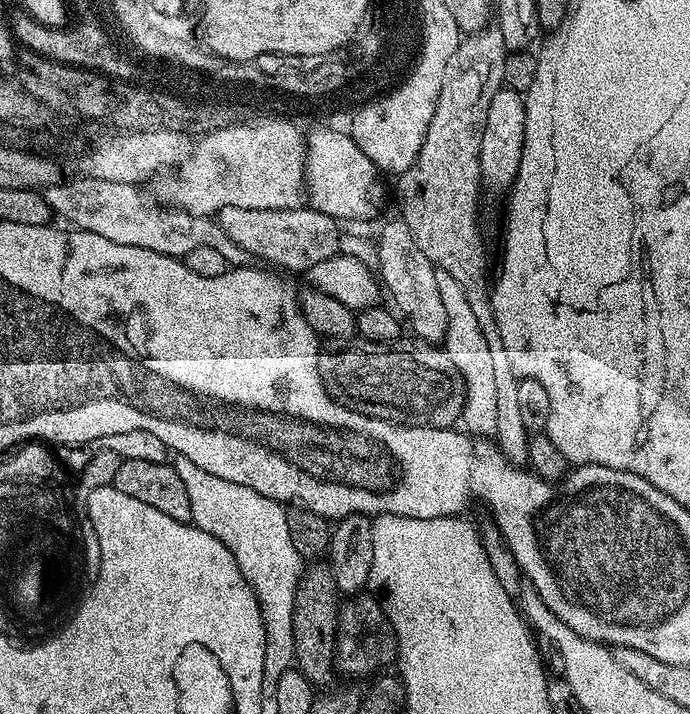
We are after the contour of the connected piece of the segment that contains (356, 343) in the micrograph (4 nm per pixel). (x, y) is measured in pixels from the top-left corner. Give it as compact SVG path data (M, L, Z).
M359 338L329 343L320 349L318 374L330 398L346 406L346 410L384 420L387 424L407 424L409 428L453 427L461 419L467 398L463 376L451 362L445 349L415 338L401 338L390 344L375 344Z

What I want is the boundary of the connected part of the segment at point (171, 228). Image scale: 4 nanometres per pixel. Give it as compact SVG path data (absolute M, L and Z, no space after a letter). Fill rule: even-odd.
M65 179L59 184L51 184L42 192L53 213L59 219L61 216L62 219L69 220L73 229L102 234L102 238L110 238L110 242L118 242L122 246L142 246L163 256L186 258L202 246L210 246L212 252L222 254L225 265L244 266L249 263L248 252L242 250L238 242L230 242L230 238L226 238L213 217L190 214L160 202L155 204L135 184L83 179Z

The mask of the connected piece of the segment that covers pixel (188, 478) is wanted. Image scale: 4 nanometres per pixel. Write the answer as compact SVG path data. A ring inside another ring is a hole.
M176 456L174 467L190 498L191 523L218 538L218 542L234 554L234 562L238 562L242 578L246 578L258 598L268 637L291 638L294 634L294 598L300 585L302 558L298 550L294 550L294 542L290 542L285 505L258 494L258 490L250 490L250 486L238 486L238 482L214 478L214 474L206 474L202 466L194 466L194 462L185 456Z

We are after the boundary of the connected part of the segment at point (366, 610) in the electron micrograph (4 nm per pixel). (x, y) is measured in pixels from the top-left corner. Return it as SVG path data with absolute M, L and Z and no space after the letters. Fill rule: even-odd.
M356 594L353 595L351 598L345 599L343 601L342 607L340 609L340 617L338 618L338 626L336 627L336 655L334 657L334 664L337 669L340 668L342 671L345 672L348 676L368 676L371 672L379 673L381 670L379 668L384 668L387 666L388 663L395 661L397 659L398 653L396 650L396 635L394 634L394 630L390 626L390 622L386 618L386 614L384 613L384 609L377 597L375 595L372 596L364 596L365 594Z

